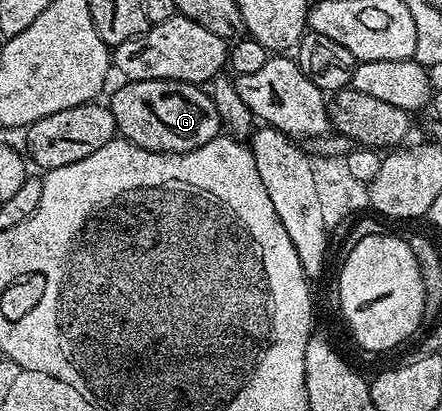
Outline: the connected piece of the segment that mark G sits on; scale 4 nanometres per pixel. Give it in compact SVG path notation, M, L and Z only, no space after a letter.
M125 81L107 98L107 104L115 115L118 134L147 151L186 153L211 143L222 132L219 111L215 111L208 88L189 81Z

